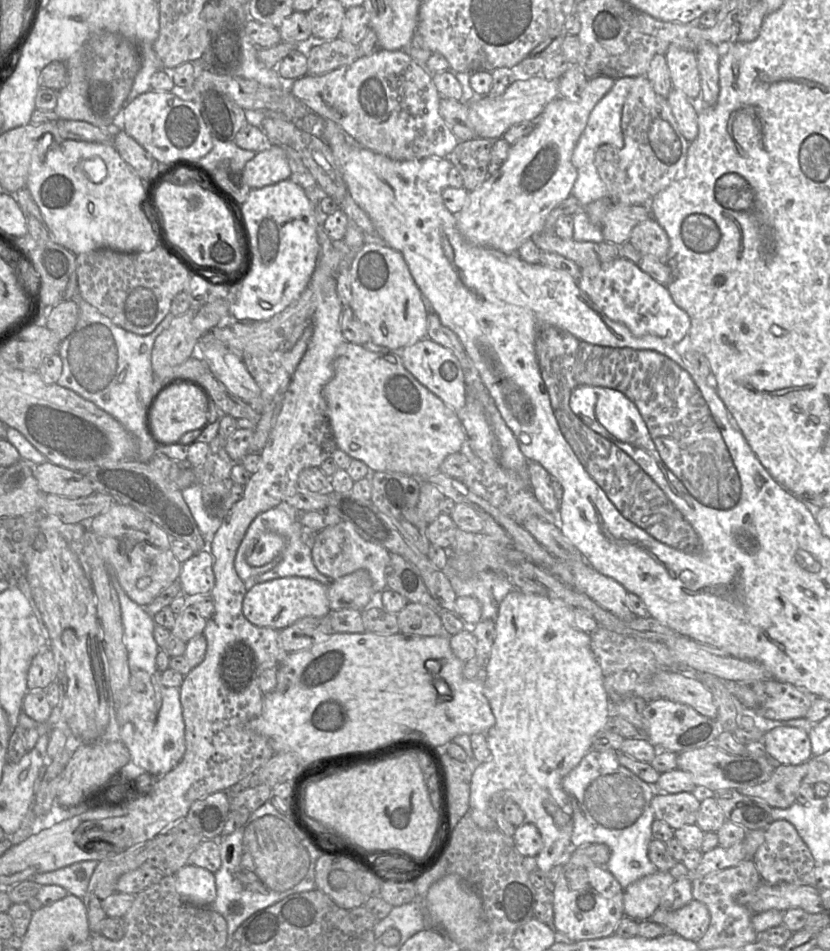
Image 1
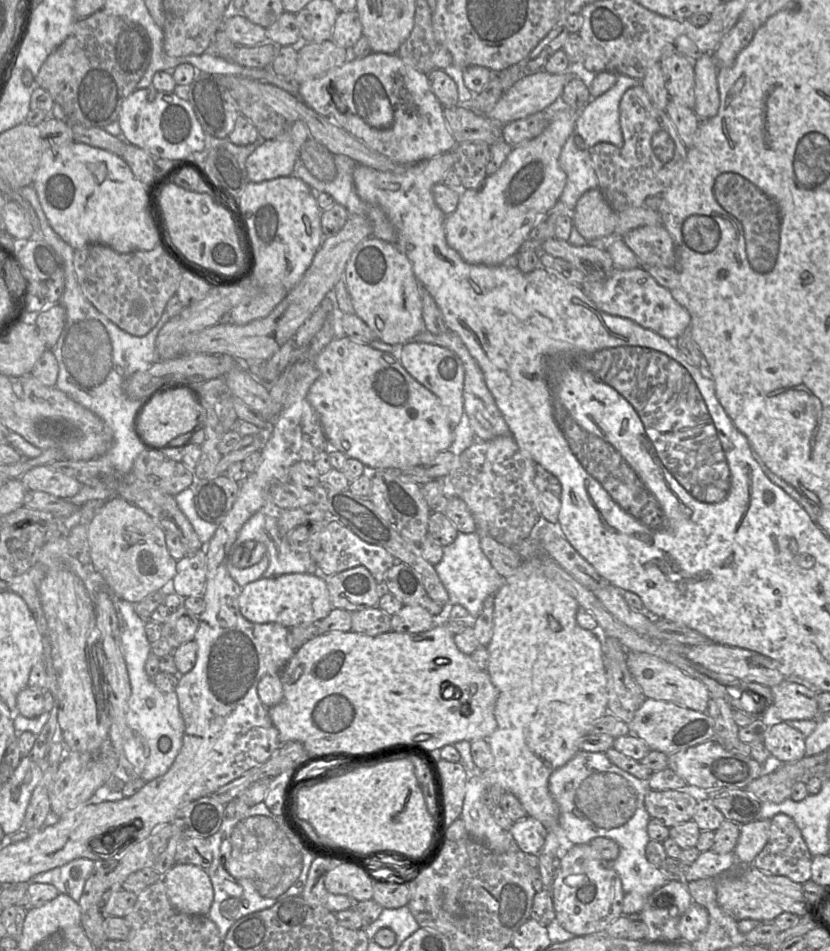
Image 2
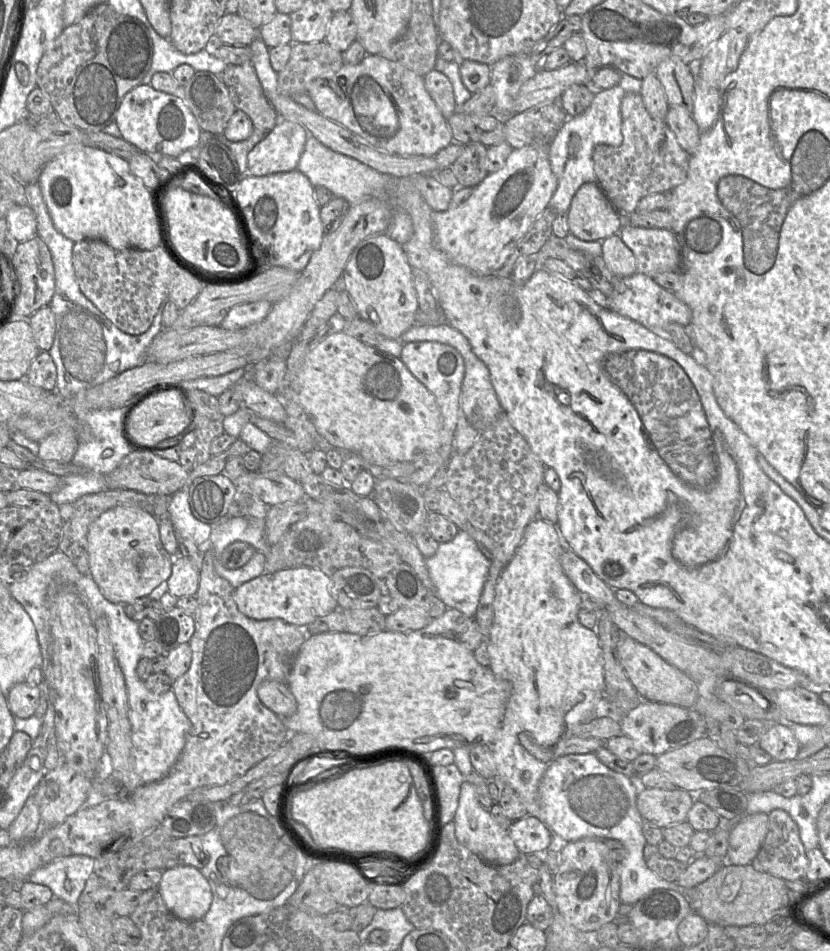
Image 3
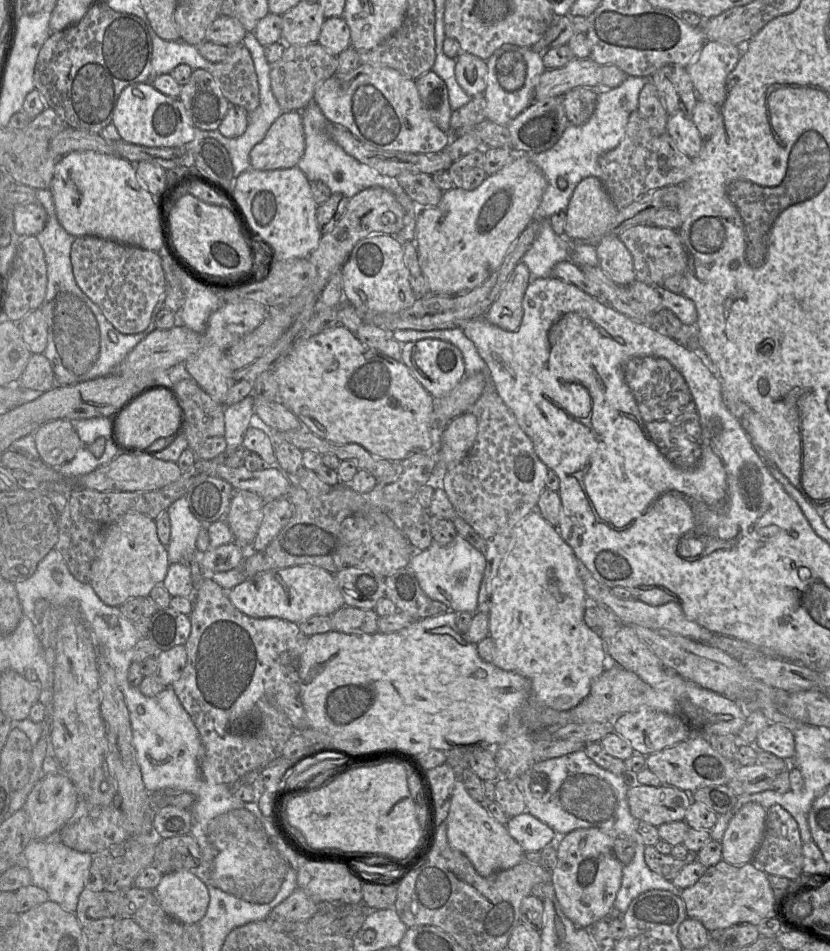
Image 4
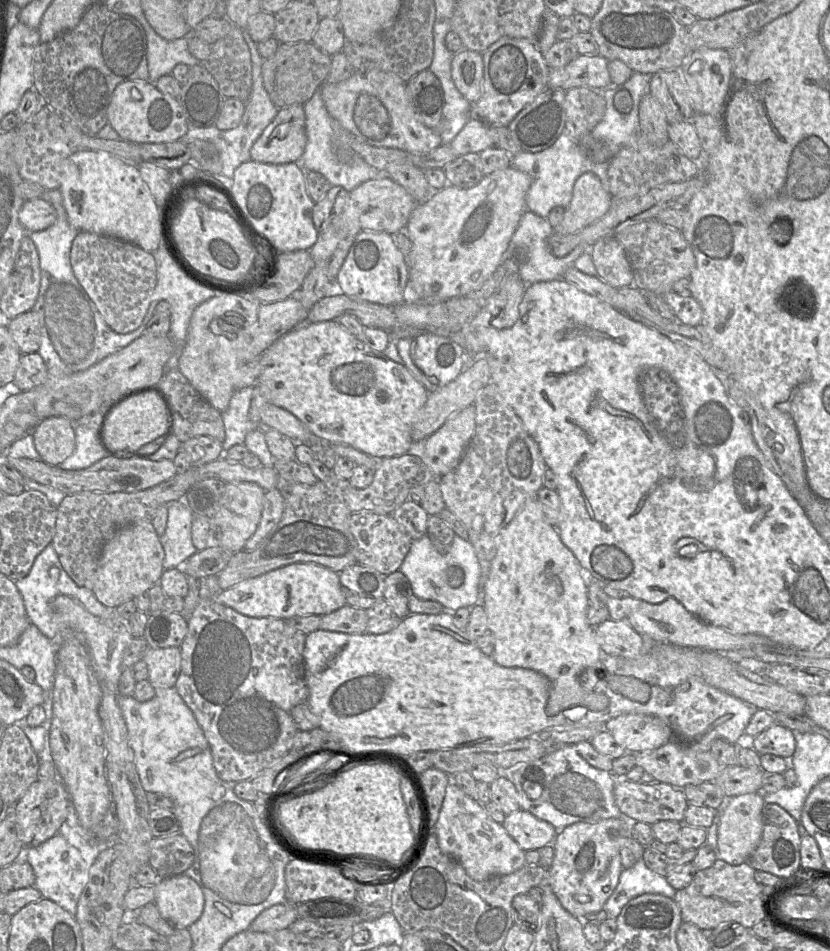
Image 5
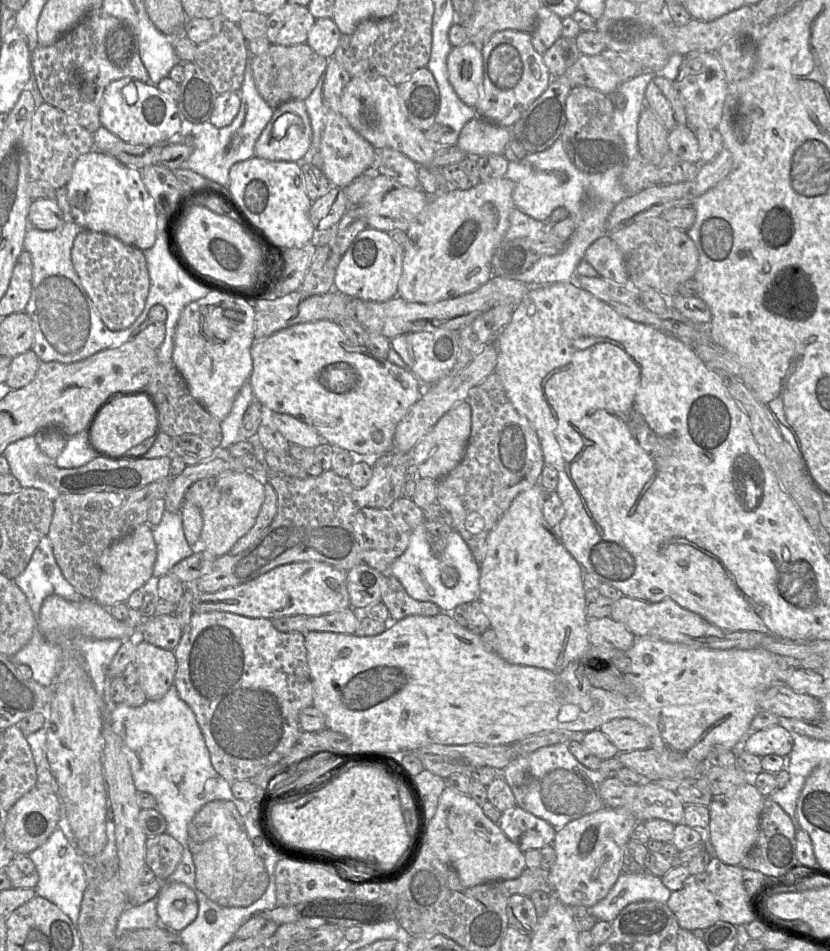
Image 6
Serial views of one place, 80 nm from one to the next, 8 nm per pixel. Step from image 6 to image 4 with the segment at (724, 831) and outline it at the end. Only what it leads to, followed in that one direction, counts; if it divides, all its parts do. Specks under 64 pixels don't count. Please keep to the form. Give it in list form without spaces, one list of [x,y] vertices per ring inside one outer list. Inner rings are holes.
[[[756,802],[743,803],[735,810],[721,840],[725,862],[734,866],[752,862],[764,836],[766,811]]]

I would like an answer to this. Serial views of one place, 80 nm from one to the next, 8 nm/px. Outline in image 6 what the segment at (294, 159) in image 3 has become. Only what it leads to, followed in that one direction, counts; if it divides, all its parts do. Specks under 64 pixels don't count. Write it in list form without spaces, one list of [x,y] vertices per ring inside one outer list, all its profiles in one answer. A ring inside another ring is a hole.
[[[289,100],[274,108],[274,113],[254,146],[254,156],[271,161],[303,162],[312,139],[304,101]]]

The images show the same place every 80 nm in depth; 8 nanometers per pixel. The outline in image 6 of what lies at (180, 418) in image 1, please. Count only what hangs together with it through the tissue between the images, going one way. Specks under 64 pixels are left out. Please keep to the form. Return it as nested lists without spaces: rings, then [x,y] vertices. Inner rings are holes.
[[[146,396],[121,397],[106,406],[92,425],[87,437],[96,453],[117,456],[160,431],[154,403]]]

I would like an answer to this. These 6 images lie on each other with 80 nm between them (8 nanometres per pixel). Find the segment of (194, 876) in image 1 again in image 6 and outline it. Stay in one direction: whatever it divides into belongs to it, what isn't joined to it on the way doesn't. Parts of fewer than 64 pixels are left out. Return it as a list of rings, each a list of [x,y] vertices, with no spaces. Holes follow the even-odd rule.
[[[164,882],[158,894],[156,911],[161,926],[179,932],[192,923],[198,914],[197,896],[182,882]]]

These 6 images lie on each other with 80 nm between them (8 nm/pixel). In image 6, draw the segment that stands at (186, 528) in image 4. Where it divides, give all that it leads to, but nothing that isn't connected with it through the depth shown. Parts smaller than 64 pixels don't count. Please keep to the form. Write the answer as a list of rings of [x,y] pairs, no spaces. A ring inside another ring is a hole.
[[[165,510],[161,522],[153,527],[152,532],[157,548],[153,576],[167,574],[174,565],[193,554],[184,535],[180,511]]]

